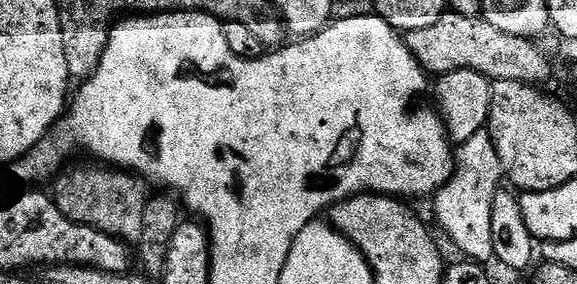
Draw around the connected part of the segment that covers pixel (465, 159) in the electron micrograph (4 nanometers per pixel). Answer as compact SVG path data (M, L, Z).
M483 129L476 133L476 137L468 137L468 141L460 144L454 157L454 166L450 180L438 188L433 200L438 223L446 230L447 237L466 254L463 256L467 260L477 261L483 265L489 264L494 259L492 201L500 190L497 149L493 145L489 130Z

